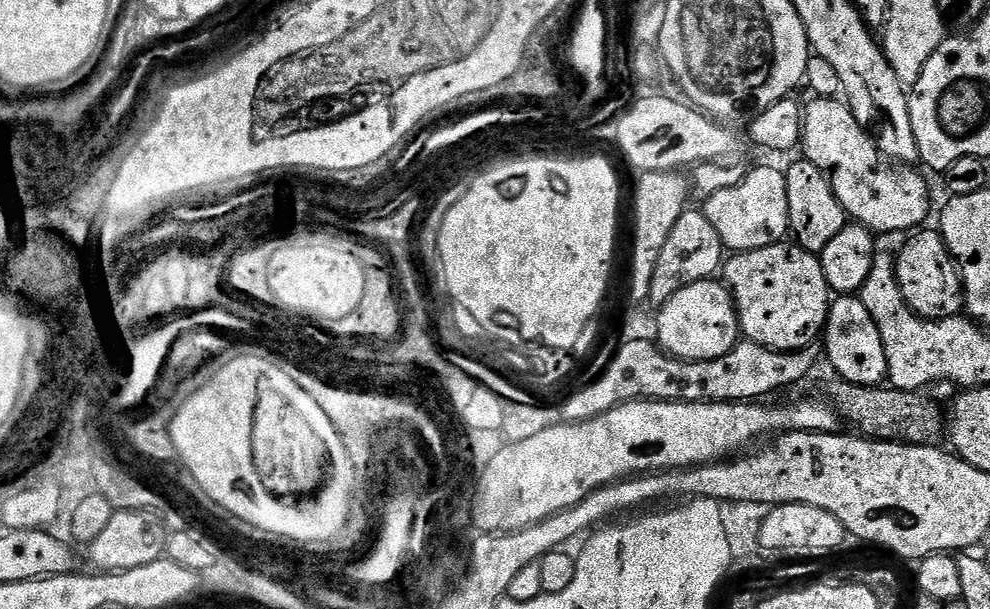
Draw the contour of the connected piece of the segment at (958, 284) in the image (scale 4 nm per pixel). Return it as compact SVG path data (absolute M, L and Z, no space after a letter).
M928 230L909 235L904 249L896 256L896 281L902 290L902 298L923 320L945 320L961 315L965 307L964 279L960 276L960 268L939 231L924 231Z

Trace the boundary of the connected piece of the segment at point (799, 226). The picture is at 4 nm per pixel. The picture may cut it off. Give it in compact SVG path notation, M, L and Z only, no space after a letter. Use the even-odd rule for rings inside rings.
M797 158L784 172L786 178L786 202L788 203L788 231L791 239L808 252L817 254L830 246L831 240L838 234L842 234L846 223L846 213L842 202L832 189L832 183L828 181L828 175L814 162L803 158Z

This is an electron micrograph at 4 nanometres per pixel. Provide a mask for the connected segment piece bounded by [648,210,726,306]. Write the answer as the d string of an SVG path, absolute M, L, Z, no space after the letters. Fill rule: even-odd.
M685 210L674 222L674 230L670 230L670 238L666 238L666 246L662 246L662 254L658 254L658 262L654 265L654 278L650 278L650 294L648 300L663 306L678 294L678 290L686 290L686 286L694 286L694 282L711 280L721 271L726 260L726 249L722 238L718 238L718 230L706 218L703 211Z

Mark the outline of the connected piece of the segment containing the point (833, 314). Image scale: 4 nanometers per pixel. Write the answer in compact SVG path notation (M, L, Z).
M840 294L833 299L828 308L828 325L822 333L823 344L828 364L839 379L867 388L879 388L888 380L882 334L878 334L878 326L874 326L874 318L870 318L870 310L866 310L859 295Z

